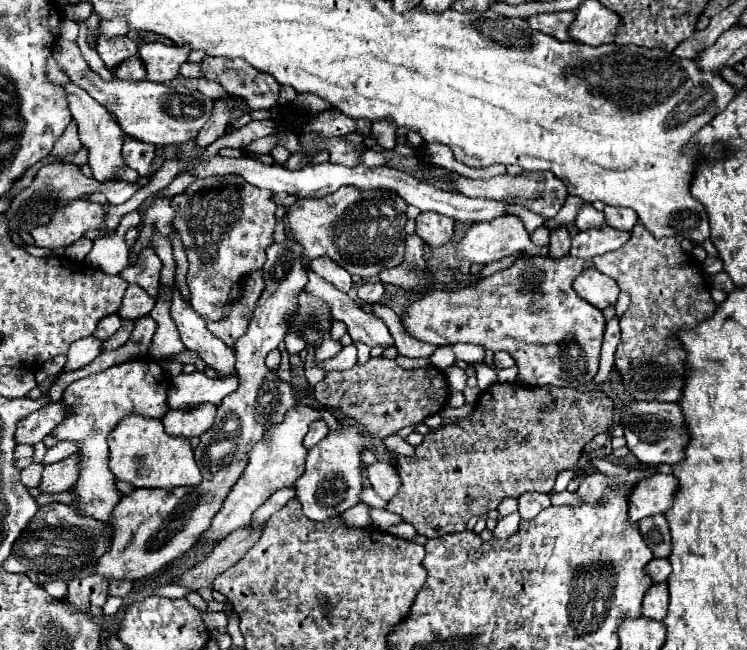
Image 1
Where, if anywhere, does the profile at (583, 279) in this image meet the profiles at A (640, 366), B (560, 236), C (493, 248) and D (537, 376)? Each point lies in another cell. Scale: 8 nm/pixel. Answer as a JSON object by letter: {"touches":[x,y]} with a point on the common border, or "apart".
{"A":{"touches":[608,275]},"B":"apart","C":"apart","D":{"touches":[580,296]}}

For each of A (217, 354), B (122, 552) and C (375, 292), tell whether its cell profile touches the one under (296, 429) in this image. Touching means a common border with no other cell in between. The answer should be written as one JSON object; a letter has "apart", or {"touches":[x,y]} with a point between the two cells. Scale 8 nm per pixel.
{"A":"apart","B":{"touches":[243,471]},"C":"apart"}

